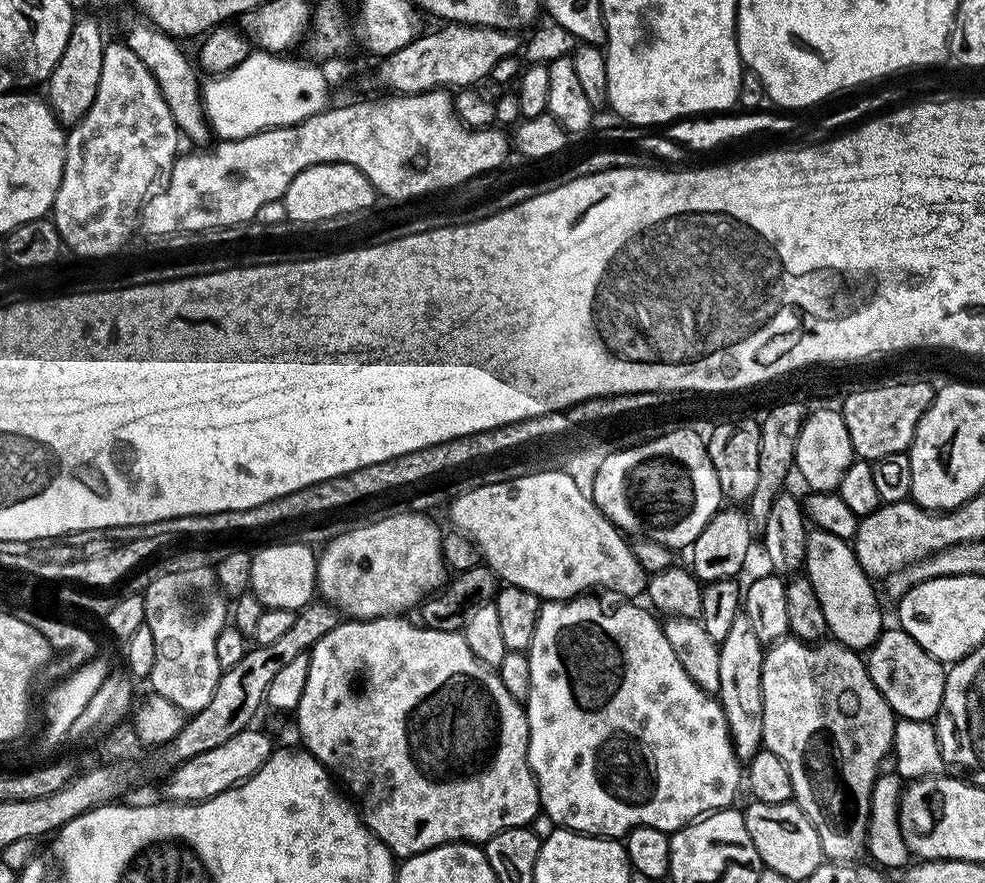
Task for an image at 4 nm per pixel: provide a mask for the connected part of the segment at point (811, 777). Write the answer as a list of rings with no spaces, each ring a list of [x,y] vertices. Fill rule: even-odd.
[[[785,638],[777,640],[764,653],[762,662],[762,741],[763,747],[769,748],[778,758],[786,762],[786,770],[790,770],[790,782],[792,783],[792,795],[794,802],[810,818],[814,830],[818,830],[820,845],[825,857],[832,862],[856,862],[865,855],[868,843],[868,815],[870,814],[870,798],[872,787],[877,778],[876,767],[881,761],[882,755],[892,751],[892,739],[896,729],[897,715],[892,707],[882,698],[878,686],[868,673],[868,665],[865,657],[857,649],[847,648],[844,644],[837,644],[831,638],[825,638],[819,642]]]

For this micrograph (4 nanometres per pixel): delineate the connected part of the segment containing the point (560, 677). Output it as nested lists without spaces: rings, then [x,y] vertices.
[[[581,594],[570,600],[550,600],[540,605],[540,613],[538,614],[538,622],[534,626],[534,638],[532,644],[528,647],[527,658],[530,662],[530,694],[526,701],[526,711],[528,714],[528,761],[532,767],[532,773],[536,779],[536,785],[540,791],[540,807],[543,815],[549,816],[553,821],[553,825],[568,828],[572,832],[582,832],[585,836],[602,836],[605,838],[624,838],[628,833],[633,832],[635,828],[642,826],[650,826],[657,828],[669,834],[677,832],[679,828],[684,828],[687,824],[693,823],[700,819],[701,816],[708,815],[709,812],[716,812],[720,808],[733,807],[736,791],[742,788],[742,761],[736,757],[736,751],[732,745],[730,738],[730,730],[726,722],[726,714],[723,706],[720,705],[719,699],[715,695],[706,693],[699,688],[690,678],[690,674],[686,674],[686,670],[682,670],[682,662],[678,662],[678,657],[674,655],[674,650],[670,650],[670,642],[666,642],[666,634],[664,633],[661,621],[647,607],[639,608],[636,602],[620,602],[617,608],[603,608],[596,600],[591,600],[591,595]]]

